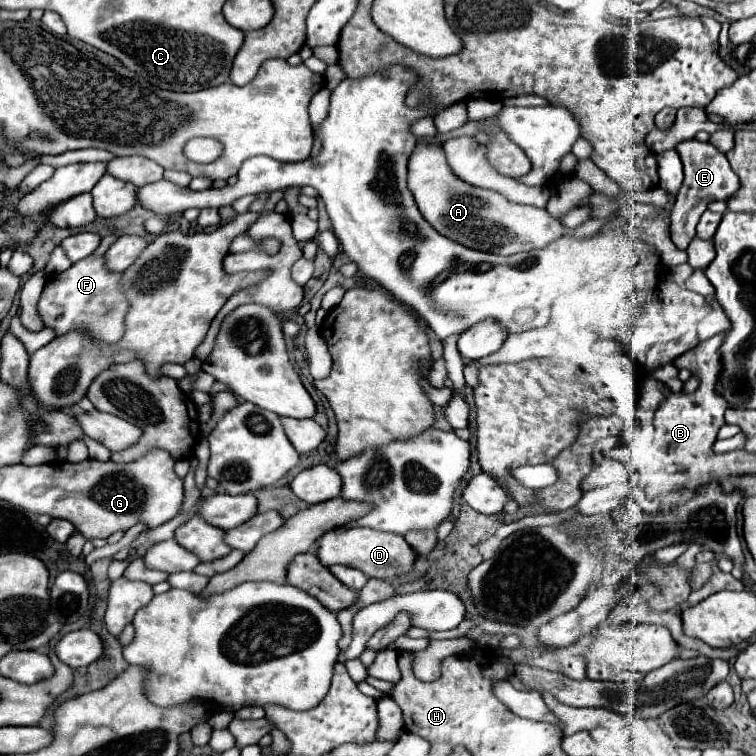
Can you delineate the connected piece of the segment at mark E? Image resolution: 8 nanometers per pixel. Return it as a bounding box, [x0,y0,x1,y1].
[670,141,738,249]

